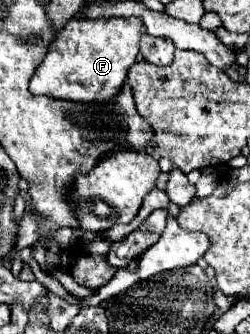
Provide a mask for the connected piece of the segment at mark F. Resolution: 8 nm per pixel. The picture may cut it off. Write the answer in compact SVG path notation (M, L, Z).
M70 19L50 45L48 55L30 81L32 95L48 95L74 103L106 103L114 99L124 83L128 69L136 63L142 21L130 19Z

